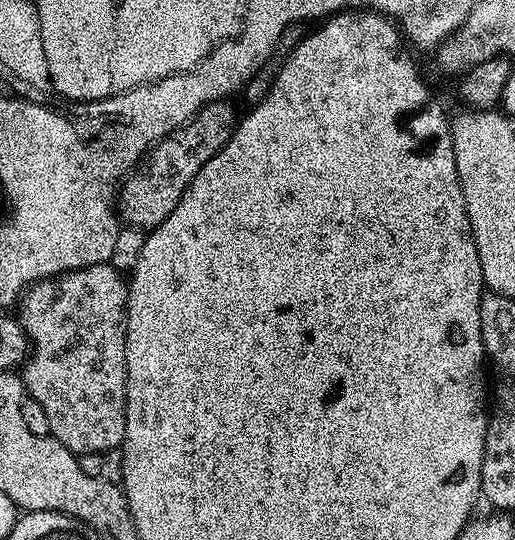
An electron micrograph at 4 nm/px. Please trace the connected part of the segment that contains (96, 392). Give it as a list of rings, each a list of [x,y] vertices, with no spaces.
[[[101,263],[91,267],[81,267],[75,271],[65,271],[63,275],[56,275],[52,279],[41,279],[25,288],[20,302],[16,307],[16,318],[26,330],[30,338],[30,353],[21,368],[22,381],[26,385],[29,398],[35,399],[43,406],[44,413],[48,416],[50,434],[56,441],[60,441],[75,455],[84,453],[100,453],[113,447],[121,448],[124,429],[126,428],[126,386],[128,385],[128,361],[126,360],[126,306],[128,305],[128,283],[123,272],[112,267],[110,263]]]

